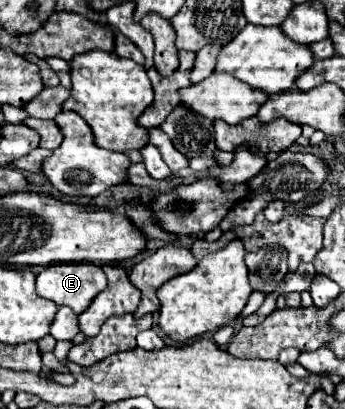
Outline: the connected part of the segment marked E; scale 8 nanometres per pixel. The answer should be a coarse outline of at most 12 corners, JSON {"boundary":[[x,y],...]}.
{"boundary":[[55,263],[37,295],[81,315],[107,287],[101,265]]}

